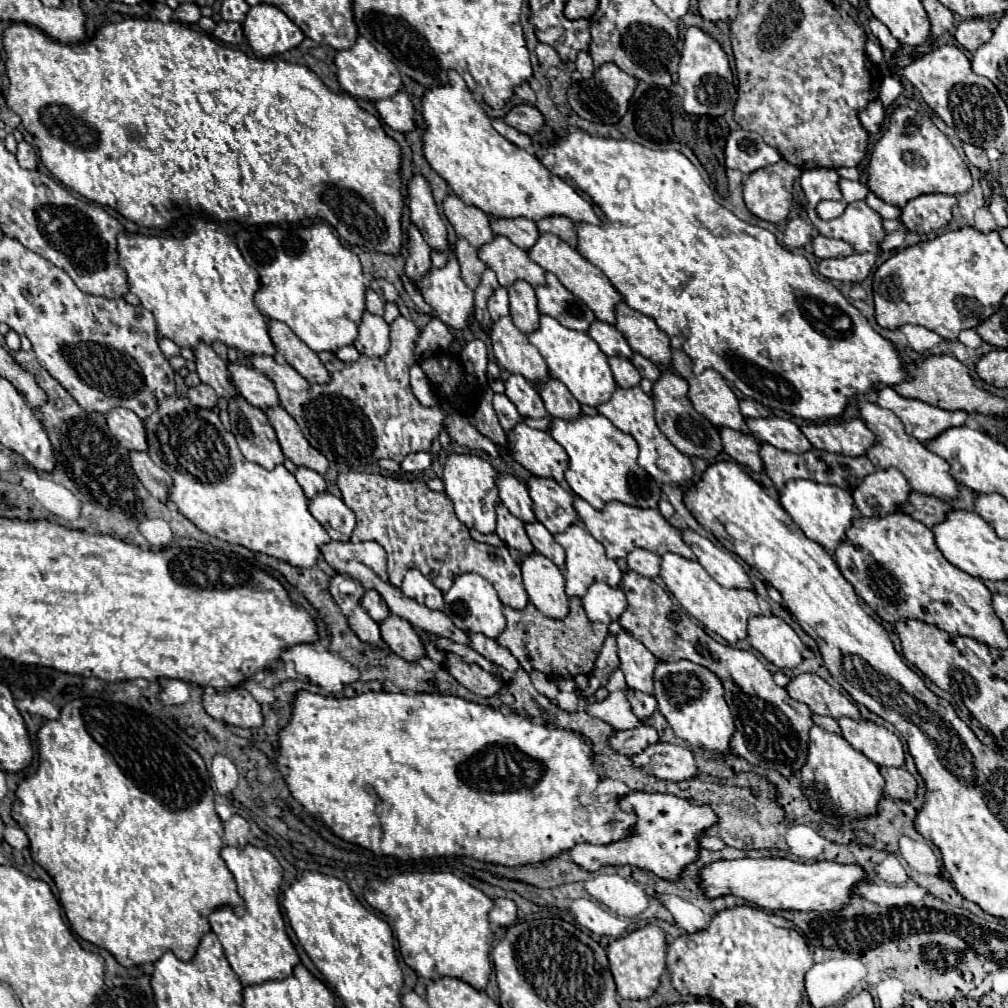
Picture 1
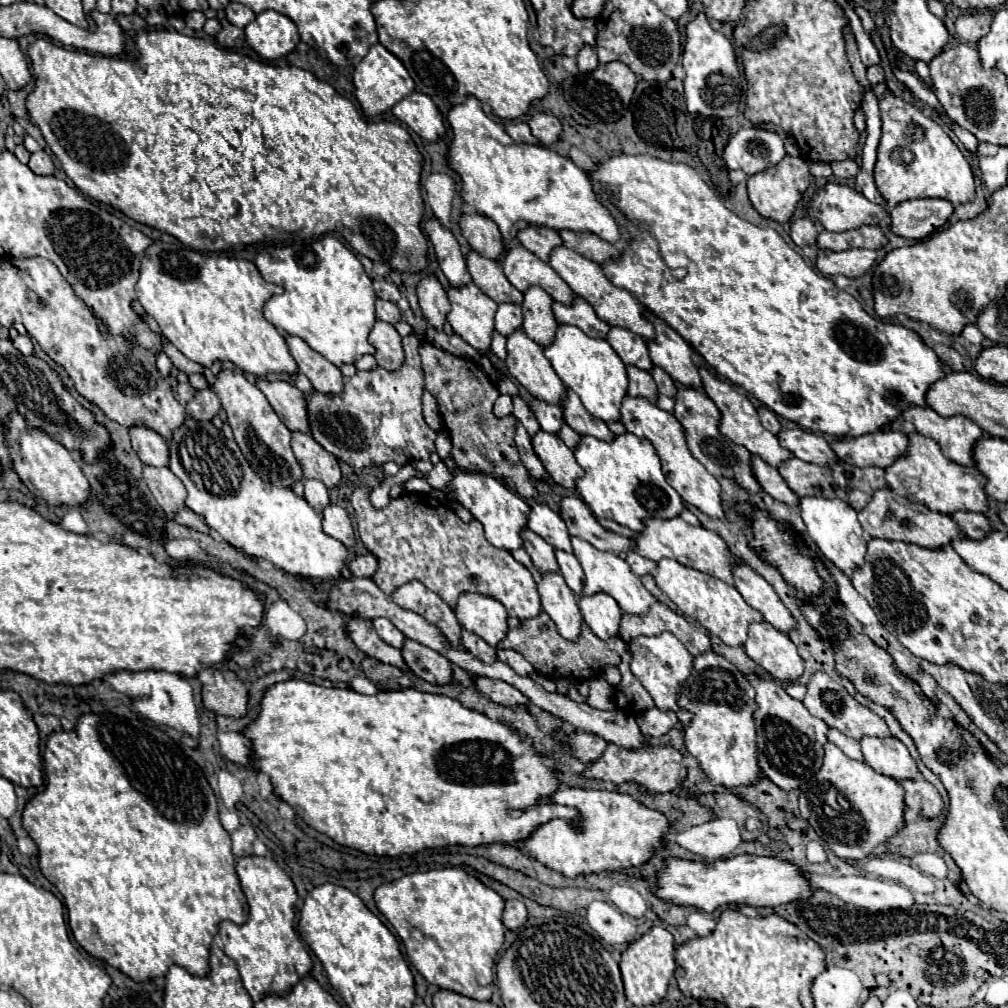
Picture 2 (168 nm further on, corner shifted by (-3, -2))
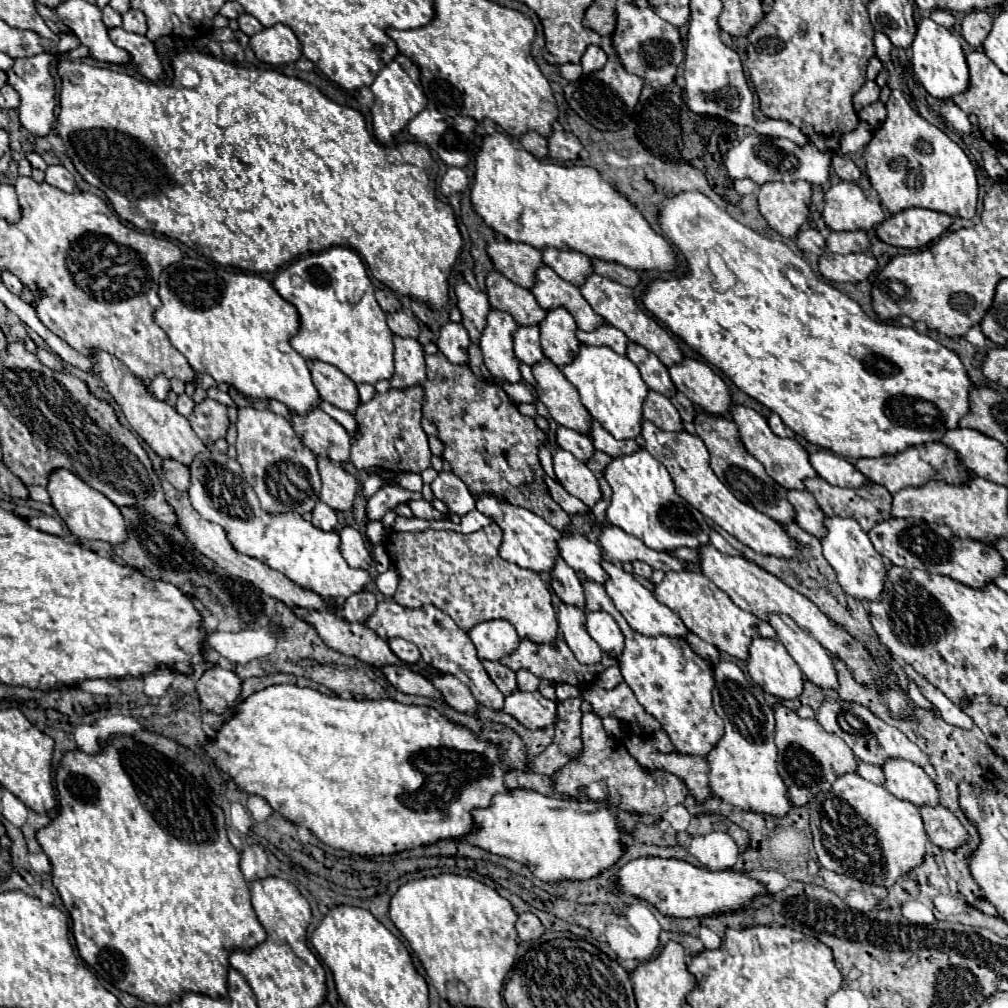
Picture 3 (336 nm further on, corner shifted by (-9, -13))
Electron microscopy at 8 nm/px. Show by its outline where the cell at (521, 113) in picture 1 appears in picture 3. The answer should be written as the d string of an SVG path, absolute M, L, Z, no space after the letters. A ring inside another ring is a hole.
M554 131L548 137L548 155L556 161L570 161L576 159L582 151L582 145L576 135L568 131Z

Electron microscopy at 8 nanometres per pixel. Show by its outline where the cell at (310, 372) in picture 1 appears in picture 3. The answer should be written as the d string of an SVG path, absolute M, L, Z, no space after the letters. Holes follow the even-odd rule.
M310 361L310 373L324 401L332 403L338 409L354 413L360 403L360 397L356 391L356 383L350 377L346 377L340 369L324 361Z

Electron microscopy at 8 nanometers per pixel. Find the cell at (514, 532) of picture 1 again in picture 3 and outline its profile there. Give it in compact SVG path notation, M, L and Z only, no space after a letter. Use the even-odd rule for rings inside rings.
M556 557L550 575L552 575L550 585L552 585L554 593L556 593L564 603L570 603L570 605L576 605L576 607L582 607L582 609L584 609L582 585L578 583L578 577L576 577L574 569L568 567L562 557Z

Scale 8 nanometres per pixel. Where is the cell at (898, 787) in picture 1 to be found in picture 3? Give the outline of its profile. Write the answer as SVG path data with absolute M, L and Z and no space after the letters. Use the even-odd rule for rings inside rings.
M922 805L920 815L924 821L926 833L934 845L942 849L956 849L968 839L968 833L962 827L962 823L944 805L936 805L936 807Z

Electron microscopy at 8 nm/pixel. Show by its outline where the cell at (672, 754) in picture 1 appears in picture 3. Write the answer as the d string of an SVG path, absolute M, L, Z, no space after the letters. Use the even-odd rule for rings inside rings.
M584 713L582 717L582 743L584 755L554 775L554 783L560 793L576 799L606 801L608 805L636 811L640 815L652 815L656 819L666 813L666 807L678 805L686 799L688 787L680 777L666 771L644 769L622 743L604 733L600 717L594 713Z

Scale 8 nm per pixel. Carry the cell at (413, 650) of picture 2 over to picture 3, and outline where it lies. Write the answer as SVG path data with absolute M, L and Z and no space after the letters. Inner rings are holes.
M440 671L434 673L434 675L430 675L428 679L430 679L430 683L440 691L442 699L444 699L450 707L454 707L456 711L476 713L478 703L476 703L476 699L474 699L474 695L470 693L470 689L468 689L460 679L456 679L456 677L450 675L450 673L440 673Z

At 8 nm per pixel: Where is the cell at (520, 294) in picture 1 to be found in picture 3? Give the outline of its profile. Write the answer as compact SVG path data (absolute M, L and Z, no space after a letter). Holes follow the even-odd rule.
M556 307L546 313L538 327L544 355L558 367L570 363L570 359L574 359L574 351L580 347L578 339L574 339L574 331L578 329L574 317L564 307Z

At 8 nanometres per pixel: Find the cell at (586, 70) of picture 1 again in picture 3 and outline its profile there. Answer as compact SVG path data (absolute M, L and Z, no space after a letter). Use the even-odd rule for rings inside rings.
M588 47L584 51L584 57L582 57L582 67L584 67L584 73L594 73L598 69L602 69L606 65L606 53L600 49L600 47Z

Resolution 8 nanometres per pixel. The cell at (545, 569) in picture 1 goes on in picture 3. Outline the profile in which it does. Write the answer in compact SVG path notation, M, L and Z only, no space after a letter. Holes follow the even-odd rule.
M560 603L556 617L574 657L580 663L598 663L598 659L602 657L602 649L586 631L586 613L576 605Z

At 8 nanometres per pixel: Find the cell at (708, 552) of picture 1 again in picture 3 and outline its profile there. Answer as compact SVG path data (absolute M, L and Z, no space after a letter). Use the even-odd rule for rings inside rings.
M770 613L768 623L776 629L780 643L792 655L806 679L814 681L824 689L838 689L832 659L828 651L812 635L806 635L806 631L802 631L792 617L782 613Z

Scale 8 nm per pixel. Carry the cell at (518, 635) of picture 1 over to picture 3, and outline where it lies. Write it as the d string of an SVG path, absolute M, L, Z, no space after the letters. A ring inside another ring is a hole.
M556 637L552 643L534 643L534 641L530 641L530 639L522 639L520 645L518 645L518 649L516 649L514 653L502 657L500 663L506 665L506 667L510 667L512 671L528 669L528 671L532 671L536 677L546 679L546 681L550 681L550 683L554 683L554 685L558 685L558 683L568 683L568 685L574 685L574 687L578 687L578 689L590 687L590 685L596 681L596 677L598 677L604 669L608 669L608 667L612 667L612 665L618 665L618 661L616 661L614 657L606 655L606 653L602 655L602 659L600 659L598 663L582 665L582 663L576 661L574 653L570 651L570 647L566 645L566 641L564 641L562 637Z

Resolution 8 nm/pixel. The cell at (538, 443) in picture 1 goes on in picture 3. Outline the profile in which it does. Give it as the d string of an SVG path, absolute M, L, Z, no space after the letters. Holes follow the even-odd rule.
M560 447L554 451L552 459L554 459L554 473L556 473L558 483L570 495L578 497L584 505L594 507L596 501L600 501L602 497L598 479L594 477L594 473L582 461L578 461L568 451L562 451Z

